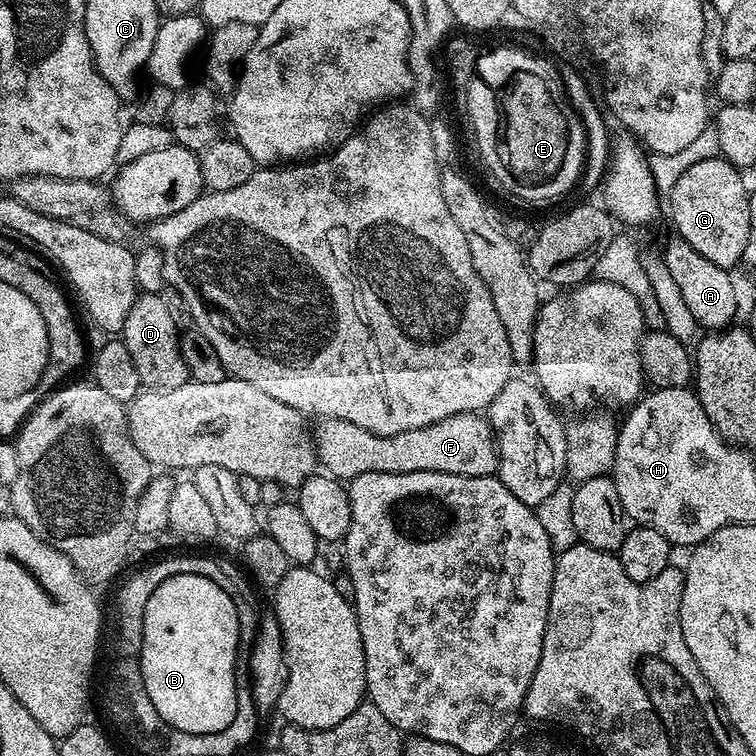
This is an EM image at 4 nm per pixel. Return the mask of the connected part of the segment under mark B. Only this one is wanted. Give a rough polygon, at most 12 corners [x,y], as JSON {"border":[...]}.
{"border":[[208,580],[146,602],[140,669],[171,728],[234,722],[236,607]]}

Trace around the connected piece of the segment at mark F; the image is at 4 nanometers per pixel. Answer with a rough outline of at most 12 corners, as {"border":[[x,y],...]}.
{"border":[[478,412],[375,436],[314,428],[327,475],[496,476],[496,436]]}

